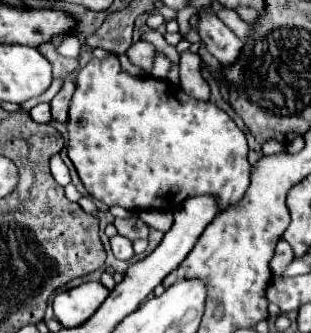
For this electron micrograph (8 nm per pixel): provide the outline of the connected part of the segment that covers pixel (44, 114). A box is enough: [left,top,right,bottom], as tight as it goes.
[31,104,51,124]

